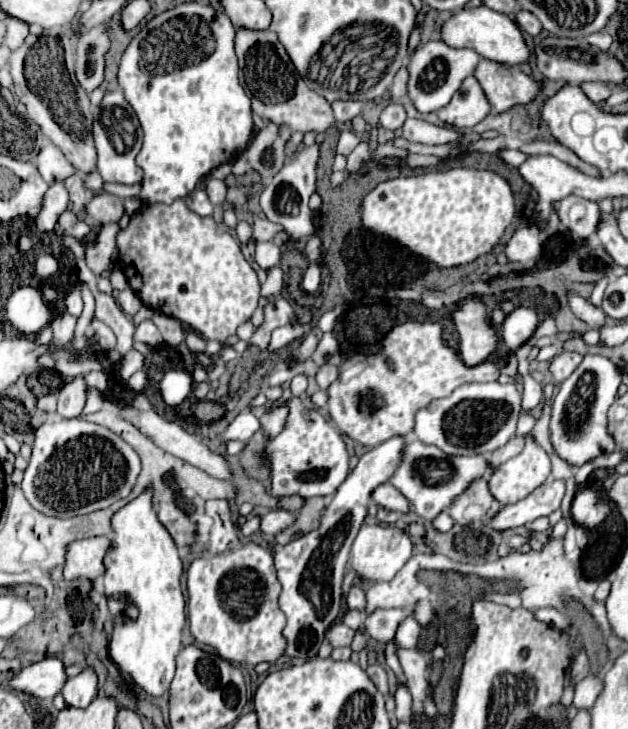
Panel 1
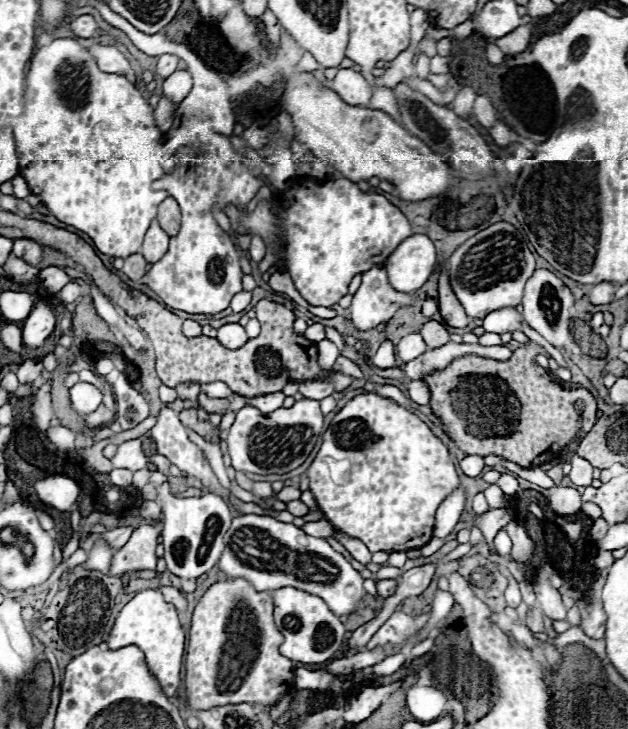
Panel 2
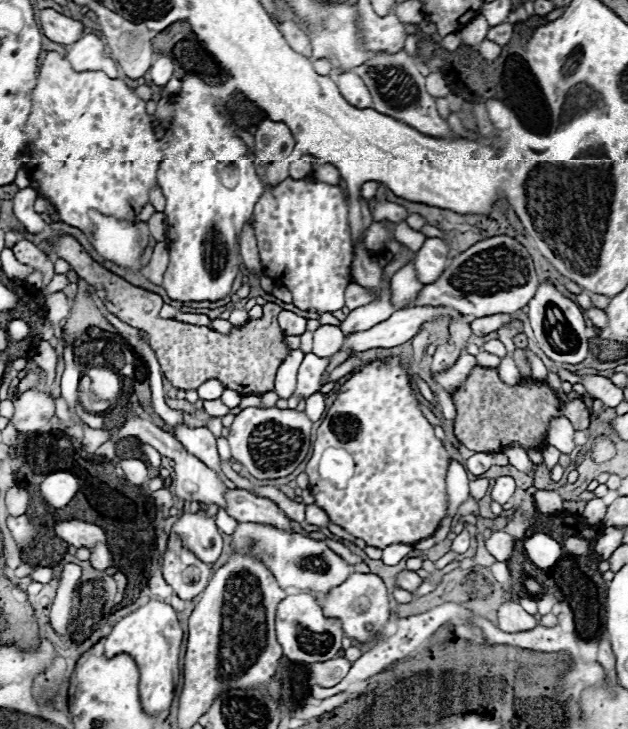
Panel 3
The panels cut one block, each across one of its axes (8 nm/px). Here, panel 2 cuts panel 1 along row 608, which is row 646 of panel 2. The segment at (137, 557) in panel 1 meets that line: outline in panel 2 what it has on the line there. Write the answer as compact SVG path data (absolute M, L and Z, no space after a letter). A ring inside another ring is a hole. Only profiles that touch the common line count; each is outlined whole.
M142 590L118 614L118 618L112 626L110 638L108 638L108 646L112 650L116 650L120 646L130 646L130 644L136 644L146 654L148 668L160 682L164 694L166 696L177 694L180 685L182 656L184 656L184 630L178 622L176 608L172 604L164 602L162 592Z

